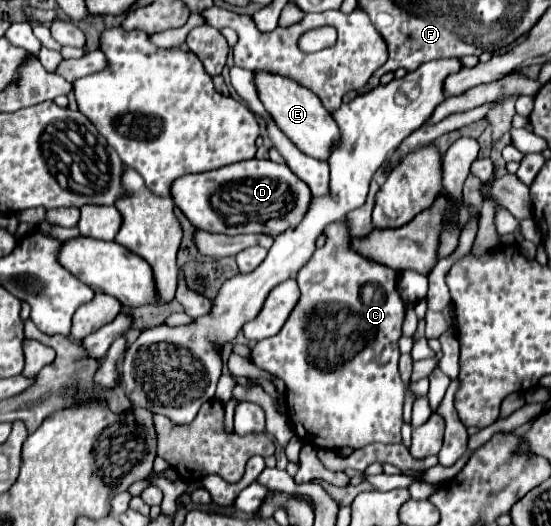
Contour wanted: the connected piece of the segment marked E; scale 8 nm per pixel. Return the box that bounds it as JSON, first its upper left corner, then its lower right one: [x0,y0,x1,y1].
[254,71,340,161]

